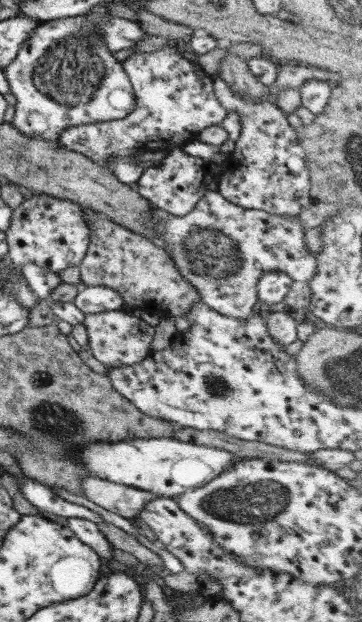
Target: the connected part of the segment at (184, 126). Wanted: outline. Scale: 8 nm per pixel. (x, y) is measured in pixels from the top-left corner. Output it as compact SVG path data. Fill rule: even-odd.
M164 47L160 51L155 51L153 53L135 53L126 61L121 63L121 67L125 69L125 73L129 76L129 81L132 85L132 89L134 90L135 95L135 109L130 112L129 115L126 115L123 119L114 119L113 121L105 121L102 123L95 124L87 124L87 125L72 125L67 129L64 129L60 133L60 140L62 141L62 145L66 149L70 149L71 151L76 151L77 153L81 153L85 155L87 158L93 160L93 162L97 163L99 166L103 166L105 164L105 160L109 158L109 156L119 156L119 158L127 158L127 156L131 156L131 153L142 153L147 156L158 155L160 150L163 150L163 153L166 151L173 150L174 148L181 147L184 144L187 144L189 141L195 140L198 136L198 133L201 133L203 129L207 129L211 127L211 125L222 125L223 119L227 117L228 111L221 107L221 103L217 101L217 97L215 97L215 93L213 91L213 77L209 76L207 73L203 72L203 69L198 66L196 63L192 63L187 59L184 59L181 55L181 47L173 48L173 47Z

